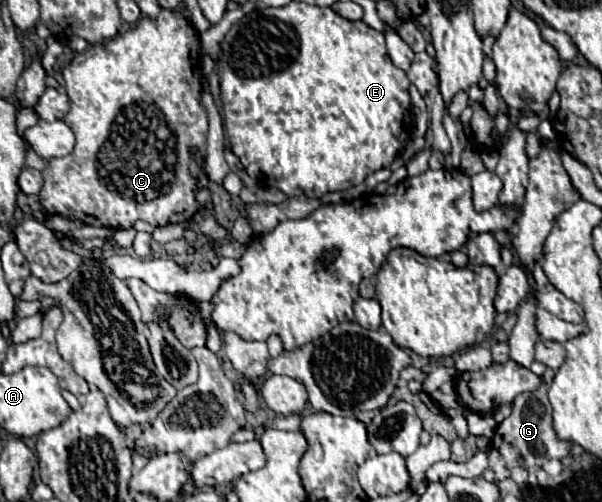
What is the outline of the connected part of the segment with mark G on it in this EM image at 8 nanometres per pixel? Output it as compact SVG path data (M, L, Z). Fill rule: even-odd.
M543 382L539 386L539 390L535 392L525 392L525 394L519 394L513 402L513 412L509 418L505 418L499 426L497 426L497 434L503 438L501 446L493 446L489 450L489 458L491 458L491 468L495 472L495 480L505 480L509 478L509 472L511 472L511 464L517 464L517 456L523 456L525 458L525 466L527 468L533 468L533 466L543 466L547 460L563 460L567 454L569 454L569 448L571 444L569 442L563 442L555 436L553 432L553 426L551 426L551 404L547 400L547 384Z

